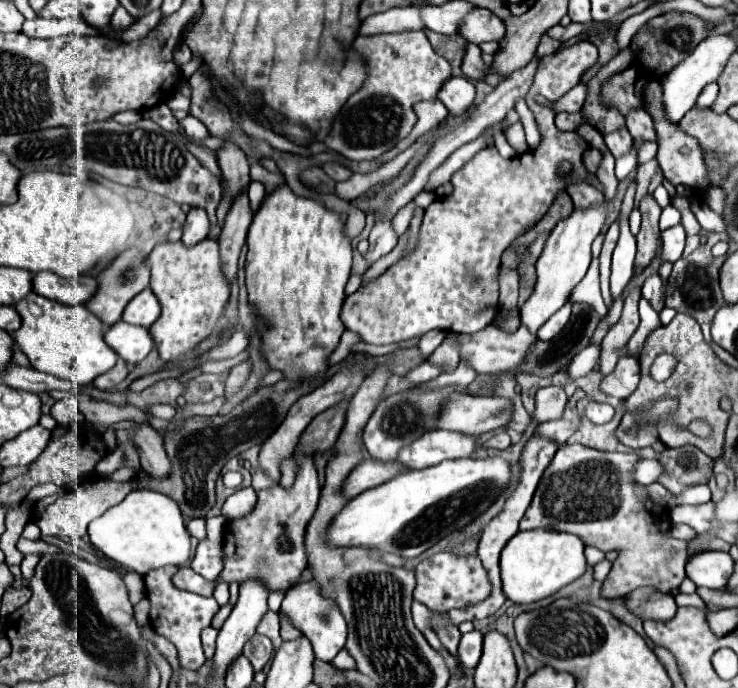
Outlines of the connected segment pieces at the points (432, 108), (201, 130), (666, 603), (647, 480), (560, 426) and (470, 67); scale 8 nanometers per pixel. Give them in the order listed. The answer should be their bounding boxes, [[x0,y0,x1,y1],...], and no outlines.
[[380,99,448,161],[178,115,208,141],[624,587,678,621],[636,459,664,485],[536,401,582,445],[462,43,488,81]]

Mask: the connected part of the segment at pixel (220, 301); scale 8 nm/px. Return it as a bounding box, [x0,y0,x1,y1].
[148,239,230,361]

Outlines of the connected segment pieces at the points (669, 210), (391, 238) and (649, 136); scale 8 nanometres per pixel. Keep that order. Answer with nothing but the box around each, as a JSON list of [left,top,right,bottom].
[[660,205,682,229],[364,219,398,261],[626,109,658,141]]

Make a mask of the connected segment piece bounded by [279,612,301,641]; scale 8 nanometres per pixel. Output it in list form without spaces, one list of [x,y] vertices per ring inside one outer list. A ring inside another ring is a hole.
[[[279,612],[279,617],[280,635],[284,641],[296,639],[301,635],[300,631],[293,627],[293,625],[290,623],[290,621],[288,621],[283,613]]]

